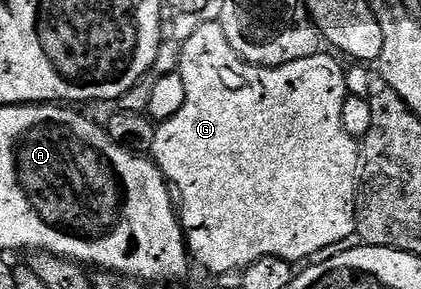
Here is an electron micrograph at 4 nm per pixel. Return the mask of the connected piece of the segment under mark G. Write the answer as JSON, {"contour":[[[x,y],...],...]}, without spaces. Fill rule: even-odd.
{"contour":[[[215,20],[200,23],[194,35],[181,44],[179,74],[182,83],[186,83],[186,103],[170,119],[156,125],[156,134],[150,154],[151,160],[164,175],[165,181],[174,190],[178,198],[178,216],[184,226],[184,240],[191,260],[196,261],[204,269],[212,273],[232,273],[242,271],[250,263],[263,257],[281,257],[293,263],[307,262],[333,247],[340,247],[356,231],[356,191],[360,175],[360,145],[357,138],[346,135],[346,127],[342,127],[342,103],[349,96],[345,66],[335,61],[335,56],[327,57],[320,51],[313,52],[311,57],[303,57],[297,61],[287,61],[285,65],[251,65],[243,61],[230,47],[230,39],[222,31]]]}

